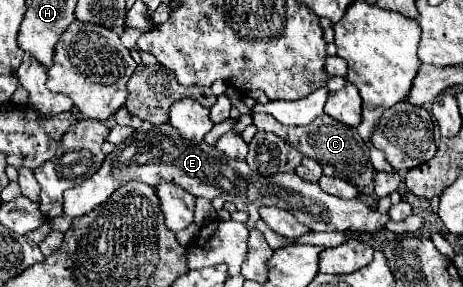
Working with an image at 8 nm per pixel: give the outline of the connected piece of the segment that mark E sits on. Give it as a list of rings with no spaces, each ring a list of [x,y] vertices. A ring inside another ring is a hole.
[[[143,122],[143,130],[137,130],[139,138],[131,140],[131,144],[117,146],[111,154],[107,154],[103,166],[81,186],[69,188],[65,192],[63,210],[67,216],[77,218],[91,212],[95,206],[105,202],[121,184],[139,180],[151,186],[161,184],[161,180],[173,180],[193,196],[201,196],[207,200],[223,198],[233,202],[237,210],[245,210],[249,214],[249,222],[257,222],[257,210],[261,206],[277,206],[293,212],[301,224],[305,224],[313,232],[327,230],[351,230],[351,232],[381,232],[389,220],[389,214],[377,216],[377,210],[367,208],[359,200],[341,200],[337,196],[325,194],[319,184],[309,184],[301,180],[295,172],[281,172],[273,176],[261,176],[253,172],[245,160],[229,158],[219,152],[215,146],[207,142],[185,142],[185,138],[173,128],[169,122],[153,126],[151,122]]]

